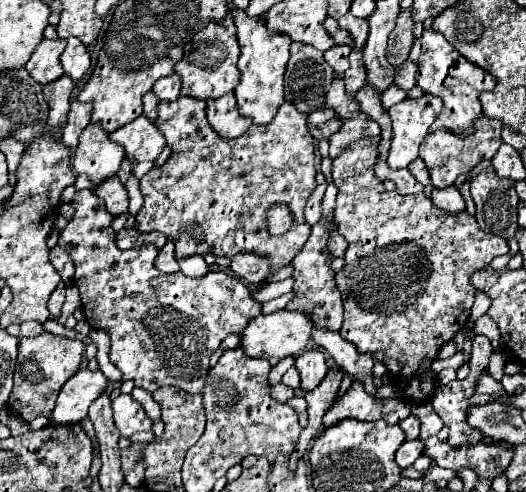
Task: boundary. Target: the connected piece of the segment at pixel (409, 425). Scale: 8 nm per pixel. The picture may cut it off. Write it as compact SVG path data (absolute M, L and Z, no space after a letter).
M409 415L407 419L403 419L401 423L399 423L399 427L405 431L405 435L407 435L407 439L415 439L415 437L419 437L419 419L415 417L415 415Z

